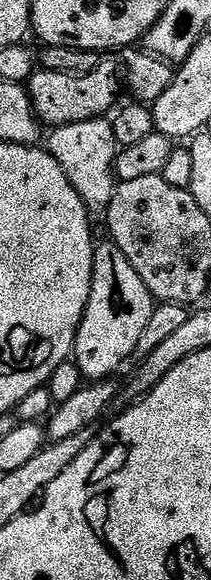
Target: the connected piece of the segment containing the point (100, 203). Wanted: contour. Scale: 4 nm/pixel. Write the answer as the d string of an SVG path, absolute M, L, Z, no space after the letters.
M96 117L70 125L58 125L50 133L53 134L49 137L47 152L53 156L55 163L59 163L59 167L63 167L63 175L71 179L71 187L79 191L79 199L83 199L90 214L104 214L119 184L115 176L119 146L112 120Z

